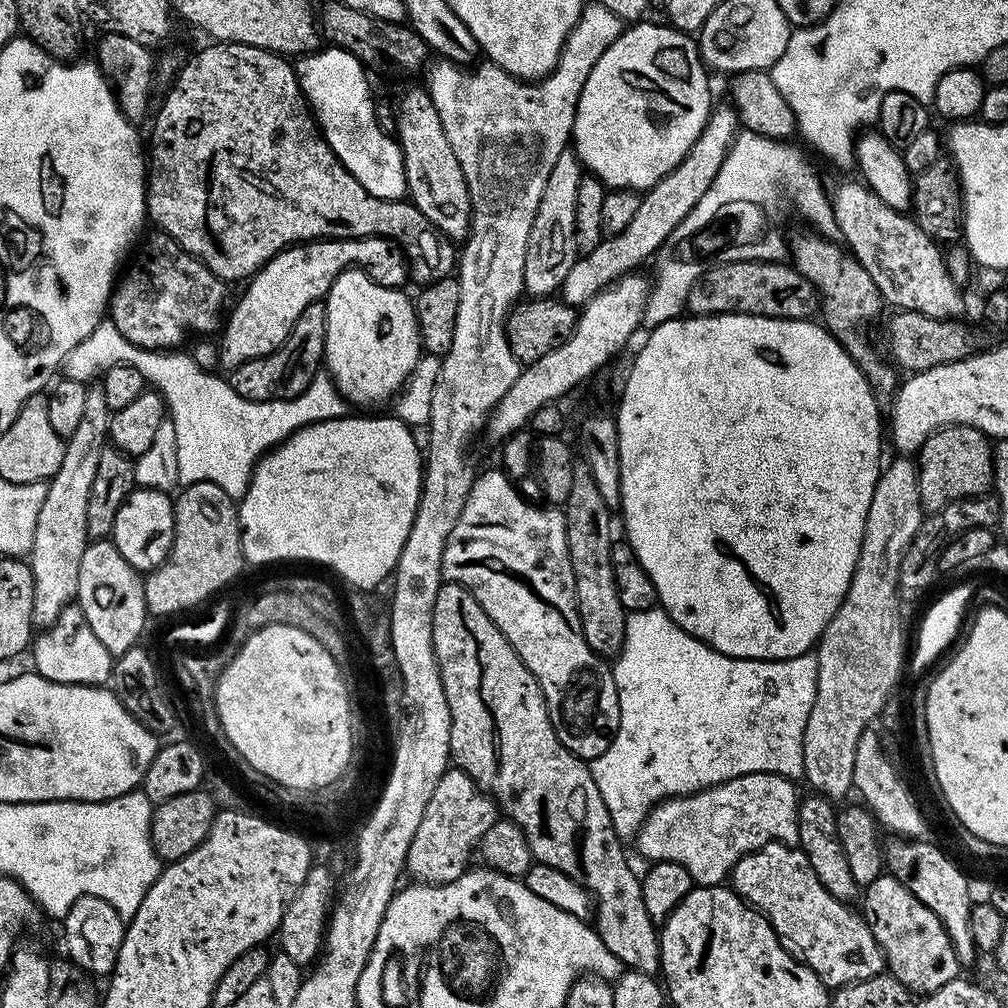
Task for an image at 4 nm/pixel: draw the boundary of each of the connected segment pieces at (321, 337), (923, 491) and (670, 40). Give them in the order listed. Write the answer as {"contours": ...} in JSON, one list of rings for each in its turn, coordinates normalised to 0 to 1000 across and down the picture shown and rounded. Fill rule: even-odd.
{"contours":[[[[314,300],[304,304],[280,344],[229,366],[230,385],[249,397],[286,397],[290,393],[300,391],[310,382],[310,376],[321,361],[324,323],[324,301]]],[[[957,421],[932,425],[926,433],[919,434],[911,449],[913,497],[918,509],[935,506],[947,496],[963,496],[966,492],[977,491],[986,480],[985,455],[985,438],[969,425]]],[[[631,22],[620,27],[619,33],[600,50],[597,58],[593,58],[593,62],[589,62],[589,69],[585,69],[585,77],[581,77],[581,85],[577,85],[577,93],[573,97],[573,109],[567,126],[566,142],[569,144],[580,168],[586,174],[593,176],[604,188],[630,187],[632,188],[642,188],[649,186],[657,177],[661,177],[661,173],[665,173],[665,169],[669,169],[669,165],[673,165],[673,161],[677,161],[677,157],[681,157],[685,145],[688,145],[692,133],[696,133],[708,106],[706,91],[702,88],[702,74],[704,74],[704,71],[695,57],[691,41],[684,33],[675,32],[662,23],[639,23]]]]}

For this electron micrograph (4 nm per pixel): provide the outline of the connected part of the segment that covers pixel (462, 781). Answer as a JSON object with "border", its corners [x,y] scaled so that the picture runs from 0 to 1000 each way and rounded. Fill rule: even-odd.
{"border":[[[455,760],[445,761],[427,790],[419,819],[411,835],[407,835],[404,868],[409,868],[414,878],[432,879],[445,877],[460,868],[464,848],[469,848],[476,833],[494,813],[494,799],[484,787],[477,785],[475,779]]]}

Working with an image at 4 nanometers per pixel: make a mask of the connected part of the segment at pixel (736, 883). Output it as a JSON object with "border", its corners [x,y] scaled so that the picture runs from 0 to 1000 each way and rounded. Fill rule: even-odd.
{"border":[[[768,836],[743,849],[737,849],[726,861],[724,880],[766,916],[766,922],[773,927],[774,932],[817,975],[818,980],[828,982],[837,980],[840,976],[850,976],[878,967],[877,944],[871,938],[860,912],[852,904],[849,906],[848,900],[827,891],[827,887],[823,887],[823,883],[815,879],[812,867],[808,865],[808,859],[804,859],[800,847],[793,840]]]}

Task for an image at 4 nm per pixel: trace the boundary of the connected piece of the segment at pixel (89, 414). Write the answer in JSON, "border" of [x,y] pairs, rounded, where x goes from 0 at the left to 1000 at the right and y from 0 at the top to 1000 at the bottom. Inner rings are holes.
{"border":[[[91,379],[86,382],[85,408],[77,427],[65,435],[62,462],[58,470],[47,477],[48,489],[38,512],[38,522],[30,549],[32,572],[36,578],[34,593],[35,614],[51,621],[61,607],[76,594],[77,575],[81,552],[87,545],[87,505],[91,503],[91,483],[97,462],[104,455],[103,439],[109,437],[109,407],[105,403],[103,382]]]}

